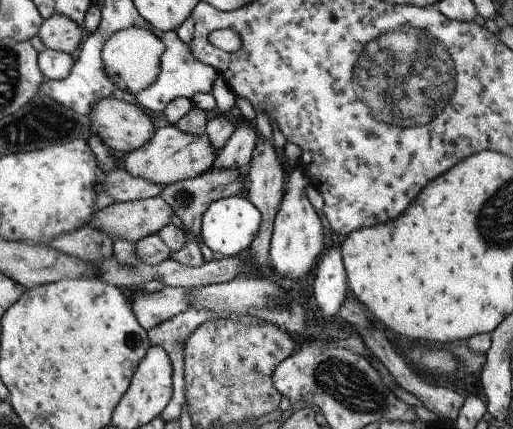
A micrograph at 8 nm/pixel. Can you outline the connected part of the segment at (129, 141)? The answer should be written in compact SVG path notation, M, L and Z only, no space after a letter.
M101 99L91 107L91 127L92 135L99 135L99 139L109 145L111 151L116 155L127 155L132 151L141 149L157 131L151 119L143 112L138 105L127 103L118 99Z

